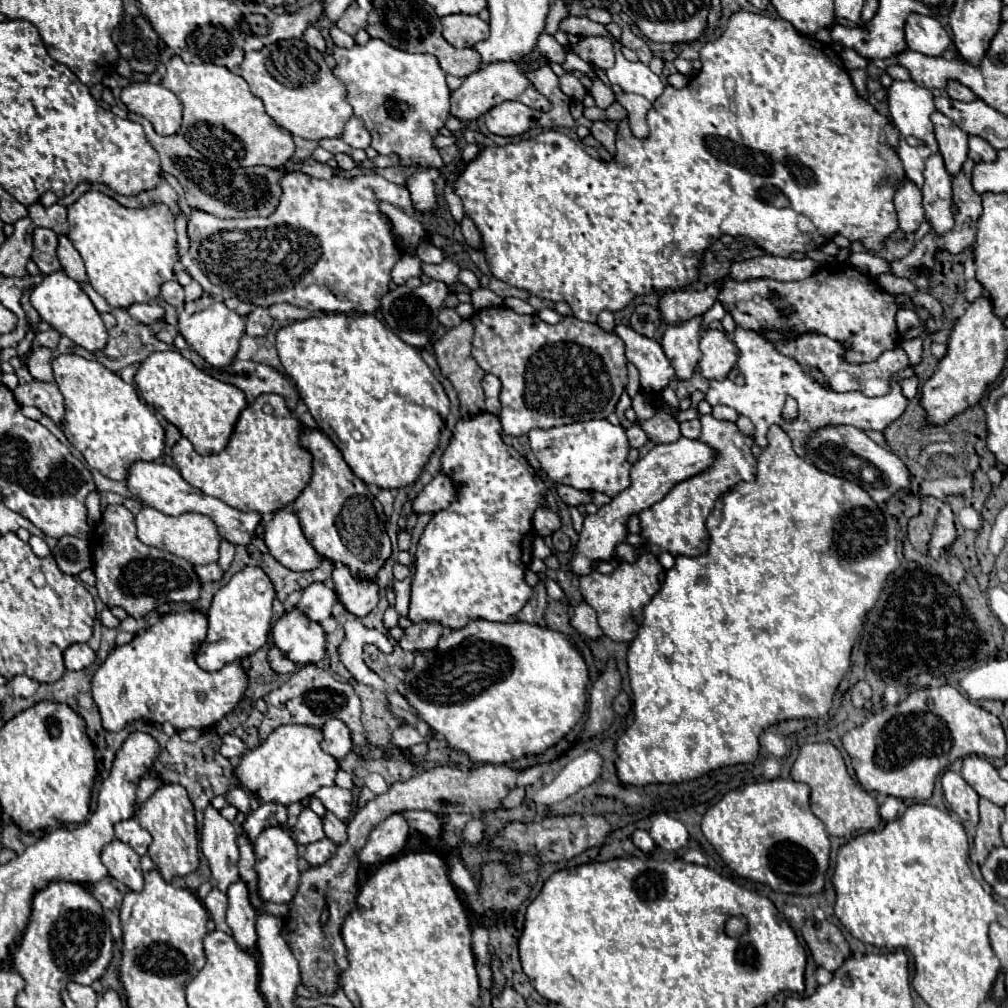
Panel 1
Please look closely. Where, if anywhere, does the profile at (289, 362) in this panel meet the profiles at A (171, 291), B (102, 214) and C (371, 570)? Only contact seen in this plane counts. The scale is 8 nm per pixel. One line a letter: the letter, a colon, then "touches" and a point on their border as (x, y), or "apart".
A: apart
B: apart
C: touches (343, 457)

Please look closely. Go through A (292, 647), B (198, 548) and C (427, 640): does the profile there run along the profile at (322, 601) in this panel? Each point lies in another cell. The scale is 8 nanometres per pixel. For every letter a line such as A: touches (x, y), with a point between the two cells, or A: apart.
A: touches (307, 615)
B: apart
C: apart

